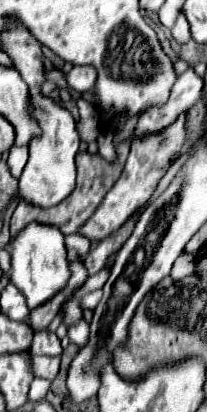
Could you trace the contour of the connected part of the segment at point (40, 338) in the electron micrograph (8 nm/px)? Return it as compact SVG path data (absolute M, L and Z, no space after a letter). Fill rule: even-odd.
M40 330L40 332L34 332L34 340L32 340L32 346L30 350L34 354L46 354L46 356L58 356L62 352L62 346L60 346L60 338L48 330Z

